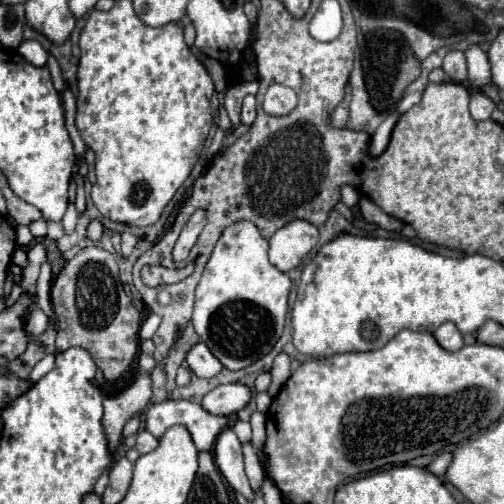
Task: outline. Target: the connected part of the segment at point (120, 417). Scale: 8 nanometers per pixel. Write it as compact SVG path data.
M137 375L135 381L119 391L117 395L109 395L103 399L103 429L109 441L109 449L115 451L121 441L121 431L129 419L141 413L151 399L151 375Z

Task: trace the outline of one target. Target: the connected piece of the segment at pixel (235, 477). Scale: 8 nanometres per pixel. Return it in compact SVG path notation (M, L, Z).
M227 427L215 443L215 465L223 473L223 477L229 481L229 485L241 493L247 501L255 501L255 491L245 475L243 465L243 451L237 435L231 427Z

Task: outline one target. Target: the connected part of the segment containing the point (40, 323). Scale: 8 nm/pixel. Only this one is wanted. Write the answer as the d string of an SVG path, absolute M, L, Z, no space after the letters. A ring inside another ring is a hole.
M35 307L35 309L31 311L31 315L29 315L29 319L27 319L27 325L25 325L27 333L29 333L31 337L37 337L37 335L41 335L47 327L49 327L47 315L45 315L39 307Z

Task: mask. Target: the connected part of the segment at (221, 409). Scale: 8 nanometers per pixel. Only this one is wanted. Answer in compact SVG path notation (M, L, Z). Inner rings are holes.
M227 383L209 391L203 399L203 407L213 415L231 415L241 411L253 397L253 391L243 383Z

